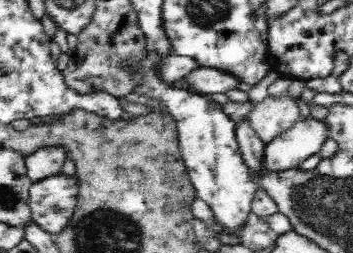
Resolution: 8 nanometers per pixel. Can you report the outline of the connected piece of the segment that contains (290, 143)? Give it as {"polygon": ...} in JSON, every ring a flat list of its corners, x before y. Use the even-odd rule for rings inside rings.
{"polygon":[[311,117,299,119,294,122,291,129,279,133,273,141,264,142,265,172,297,170,310,155,319,153,325,138,327,138,327,126,323,121]]}

